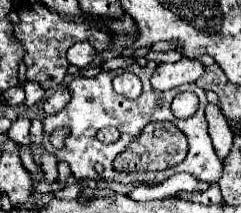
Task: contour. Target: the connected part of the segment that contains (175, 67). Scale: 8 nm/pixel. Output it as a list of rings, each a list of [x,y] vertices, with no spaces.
[[[179,60],[175,64],[159,64],[151,76],[151,86],[155,90],[173,90],[187,82],[197,82],[205,66],[197,60]]]

